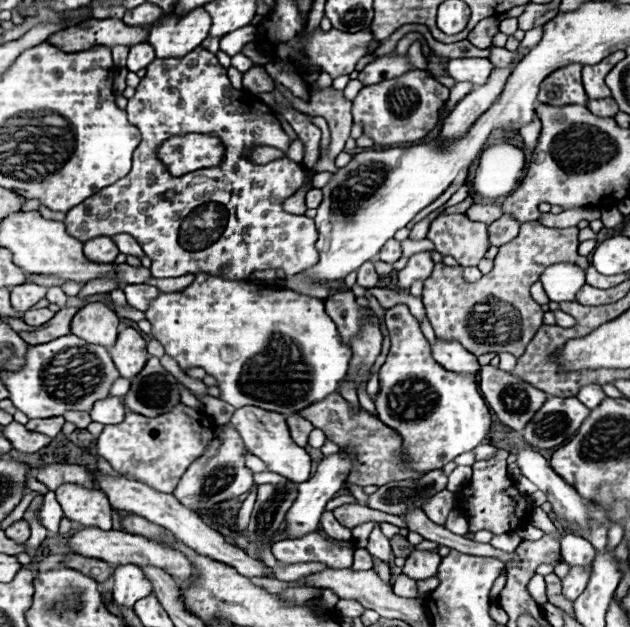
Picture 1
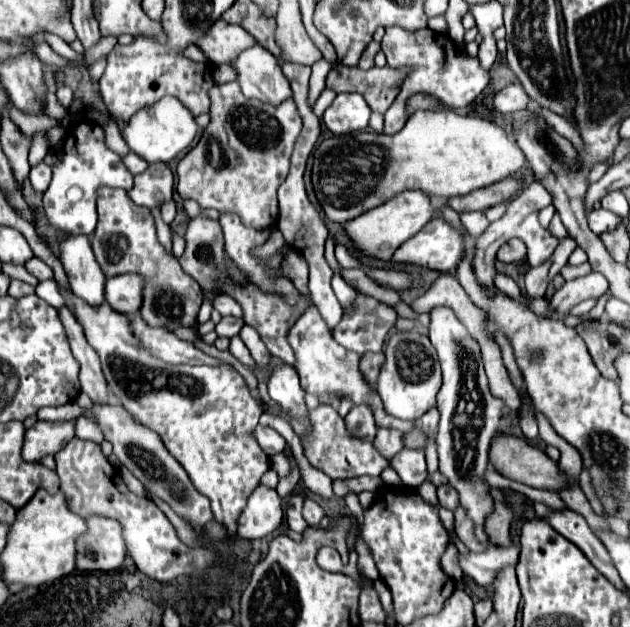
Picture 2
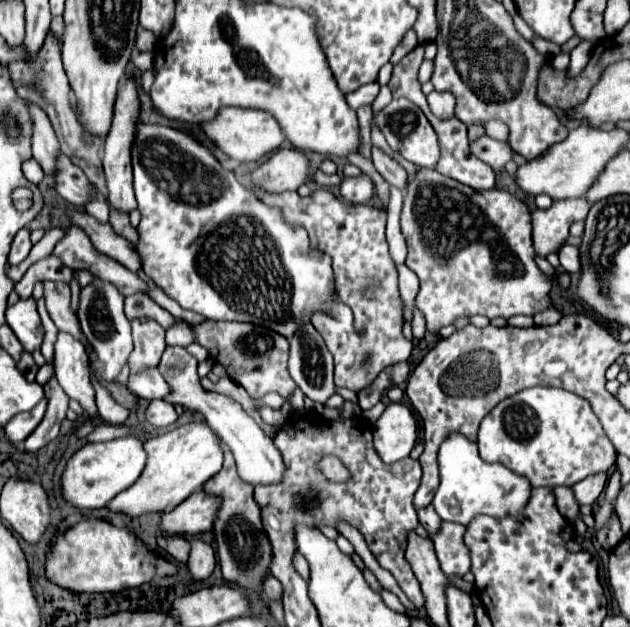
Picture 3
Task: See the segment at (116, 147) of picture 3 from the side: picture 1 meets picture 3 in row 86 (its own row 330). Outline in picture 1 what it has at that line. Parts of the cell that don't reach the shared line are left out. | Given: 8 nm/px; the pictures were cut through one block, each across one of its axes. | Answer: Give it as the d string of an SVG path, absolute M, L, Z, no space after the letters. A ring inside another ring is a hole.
M124 328L118 334L114 348L110 350L116 368L120 370L122 378L134 378L146 364L146 340L134 328Z

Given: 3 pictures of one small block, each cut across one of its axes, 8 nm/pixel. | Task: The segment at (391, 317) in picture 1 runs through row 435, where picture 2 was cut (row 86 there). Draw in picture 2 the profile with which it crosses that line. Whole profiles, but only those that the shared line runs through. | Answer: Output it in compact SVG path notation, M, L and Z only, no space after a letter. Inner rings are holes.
M390 26L386 28L386 34L382 38L382 52L386 54L390 68L408 68L408 74L400 86L400 92L394 100L394 104L386 112L386 124L384 134L396 134L402 130L402 126L408 120L406 102L414 94L430 94L440 100L446 108L466 108L470 106L482 90L490 84L490 72L482 68L478 58L464 56L450 36L434 32L430 28L422 30L406 30L402 26Z

